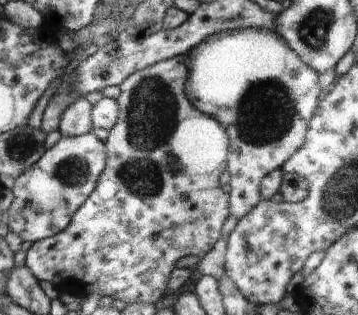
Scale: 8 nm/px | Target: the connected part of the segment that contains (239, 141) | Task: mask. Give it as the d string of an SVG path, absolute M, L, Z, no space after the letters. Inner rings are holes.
M250 27L217 34L189 50L188 58L190 70L185 84L187 97L194 108L202 110L204 114L208 112L208 116L216 118L228 132L230 154L227 158L227 170L230 172L229 184L232 187L229 193L229 212L242 218L262 200L259 189L262 178L273 170L281 169L284 162L303 145L309 122L319 109L321 101L319 74L305 65L287 42L272 29ZM208 80L212 80L212 86L218 86L222 92L236 92L228 106L224 102L220 104L208 100Z

